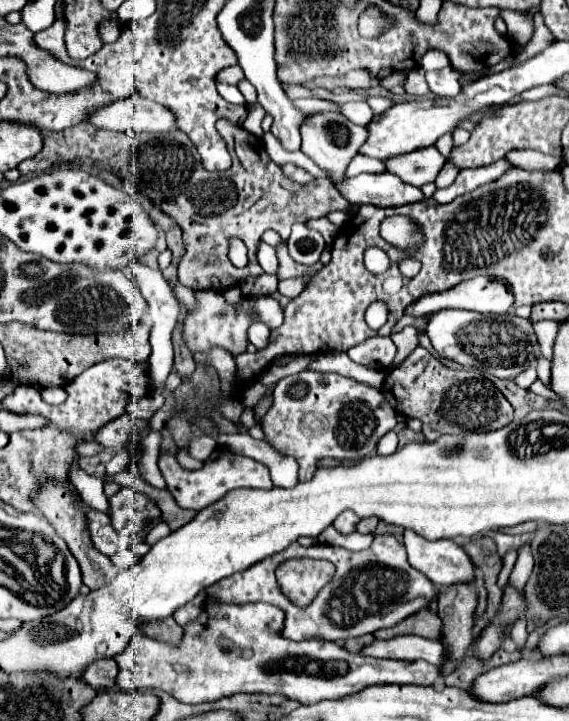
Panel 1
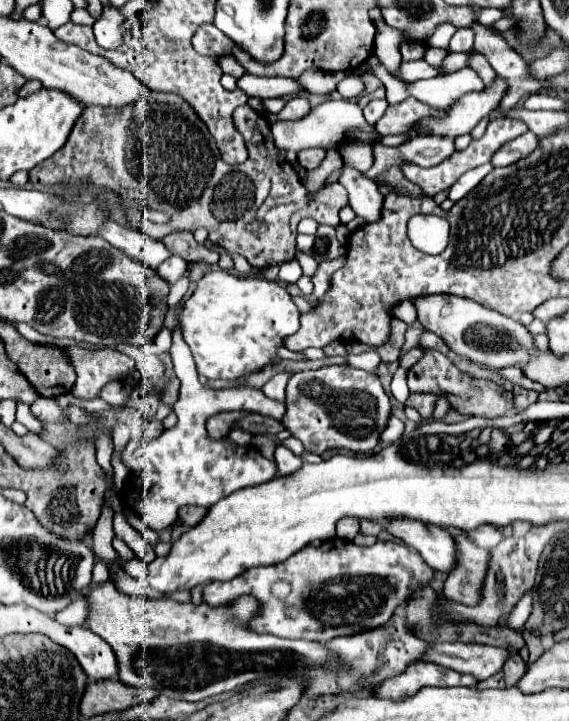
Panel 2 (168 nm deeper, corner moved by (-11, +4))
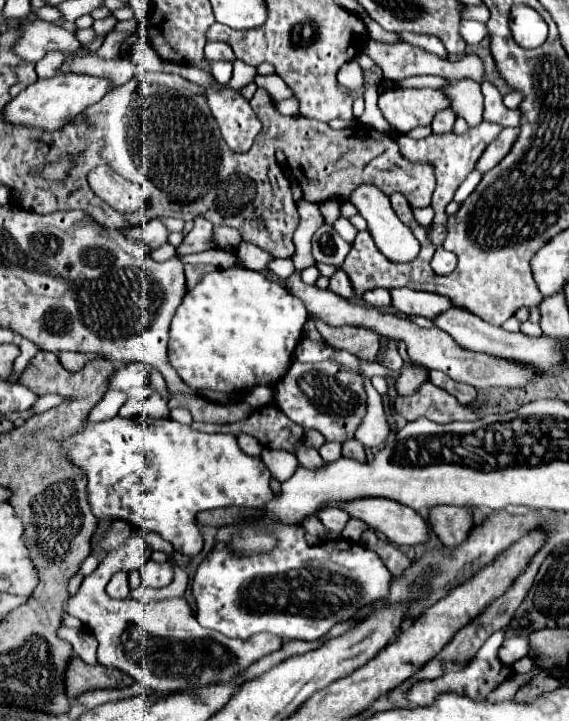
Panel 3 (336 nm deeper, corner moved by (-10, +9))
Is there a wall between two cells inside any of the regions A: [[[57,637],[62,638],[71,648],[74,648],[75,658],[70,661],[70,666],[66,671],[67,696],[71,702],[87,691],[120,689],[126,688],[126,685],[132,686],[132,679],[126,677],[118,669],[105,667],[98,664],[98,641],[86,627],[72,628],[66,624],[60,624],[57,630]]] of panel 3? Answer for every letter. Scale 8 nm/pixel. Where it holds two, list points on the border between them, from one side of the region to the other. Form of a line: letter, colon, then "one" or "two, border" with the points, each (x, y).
A: two, border (75, 657), (77, 656), (87, 664), (97, 664)

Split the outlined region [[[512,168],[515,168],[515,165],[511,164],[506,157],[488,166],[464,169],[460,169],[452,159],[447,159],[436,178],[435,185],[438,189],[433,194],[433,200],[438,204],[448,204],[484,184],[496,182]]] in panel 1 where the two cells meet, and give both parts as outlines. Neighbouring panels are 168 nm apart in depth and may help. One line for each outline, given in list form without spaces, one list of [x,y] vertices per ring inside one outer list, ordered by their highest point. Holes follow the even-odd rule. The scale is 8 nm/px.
[[[504,157],[492,164],[488,164],[488,166],[461,169],[450,186],[436,190],[435,194],[433,194],[433,200],[438,204],[448,204],[454,201],[455,198],[473,192],[473,190],[484,186],[484,184],[496,182],[497,179],[502,178],[512,168],[515,168],[515,165]]]
[[[447,159],[444,167],[440,169],[440,173],[438,173],[436,178],[436,187],[444,188],[450,186],[450,184],[454,182],[456,176],[458,176],[458,173],[460,173],[460,170],[461,169],[458,167],[458,165],[452,162],[452,159]]]

